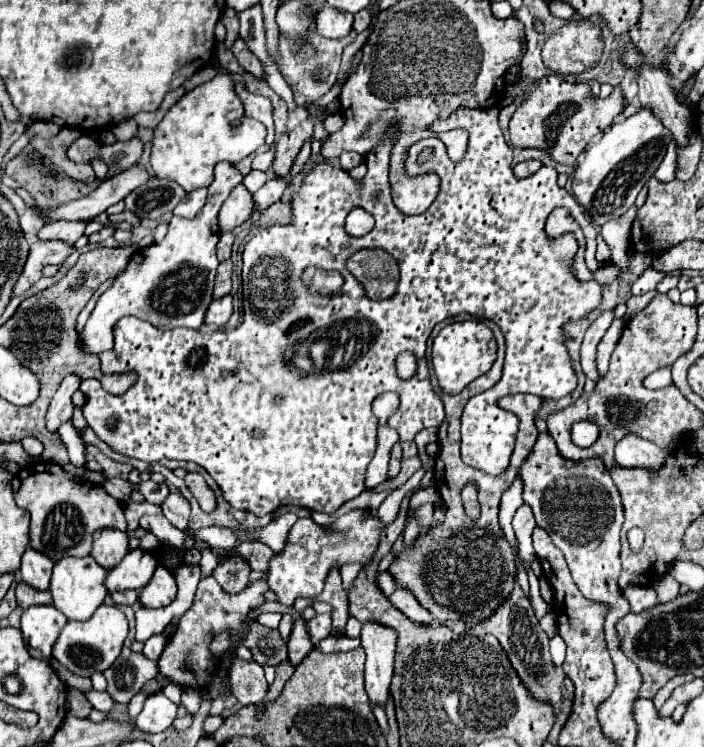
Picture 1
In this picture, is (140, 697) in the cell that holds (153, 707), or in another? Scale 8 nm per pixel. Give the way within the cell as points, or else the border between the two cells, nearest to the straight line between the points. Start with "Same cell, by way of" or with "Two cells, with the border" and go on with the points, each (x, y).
Two cells, with the border (133, 720), (142, 712), (144, 702), (146, 702), (146, 698), (150, 694)

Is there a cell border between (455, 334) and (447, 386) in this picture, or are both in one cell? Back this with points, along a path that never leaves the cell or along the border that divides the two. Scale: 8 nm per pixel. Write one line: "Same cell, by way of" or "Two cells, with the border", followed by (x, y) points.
Same cell, by way of (448, 360)

